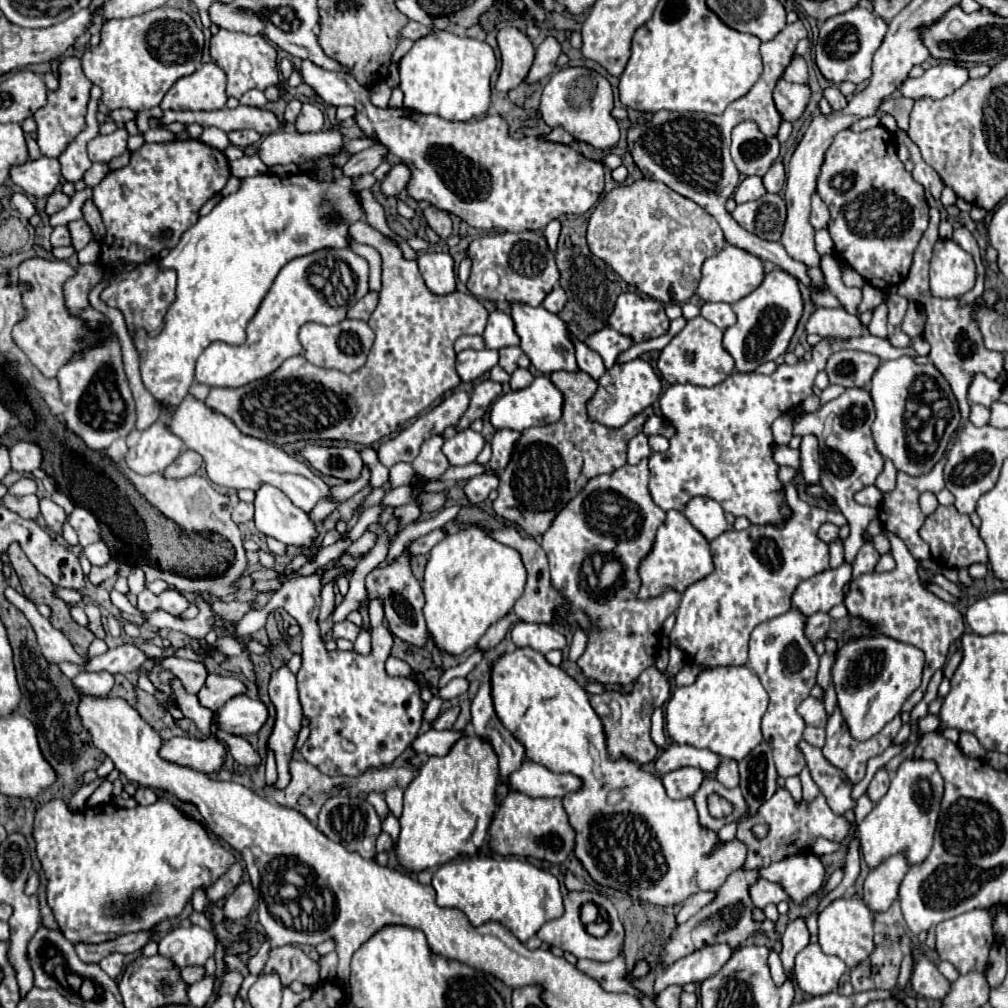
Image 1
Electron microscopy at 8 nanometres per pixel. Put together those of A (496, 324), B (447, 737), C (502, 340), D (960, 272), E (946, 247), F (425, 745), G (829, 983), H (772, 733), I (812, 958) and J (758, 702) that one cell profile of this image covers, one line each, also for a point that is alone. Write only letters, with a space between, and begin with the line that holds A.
A C
B F
D E
G I
H
J

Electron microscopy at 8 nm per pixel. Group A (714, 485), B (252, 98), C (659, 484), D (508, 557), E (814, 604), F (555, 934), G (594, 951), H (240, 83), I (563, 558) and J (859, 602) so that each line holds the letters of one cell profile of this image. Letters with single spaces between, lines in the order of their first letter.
A C
B
D
E
F G
H
I
J

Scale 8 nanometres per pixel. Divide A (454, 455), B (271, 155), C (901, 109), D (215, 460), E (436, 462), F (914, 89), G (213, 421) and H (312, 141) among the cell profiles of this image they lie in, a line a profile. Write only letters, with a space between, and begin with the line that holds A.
A
B H
C
D G
E
F

